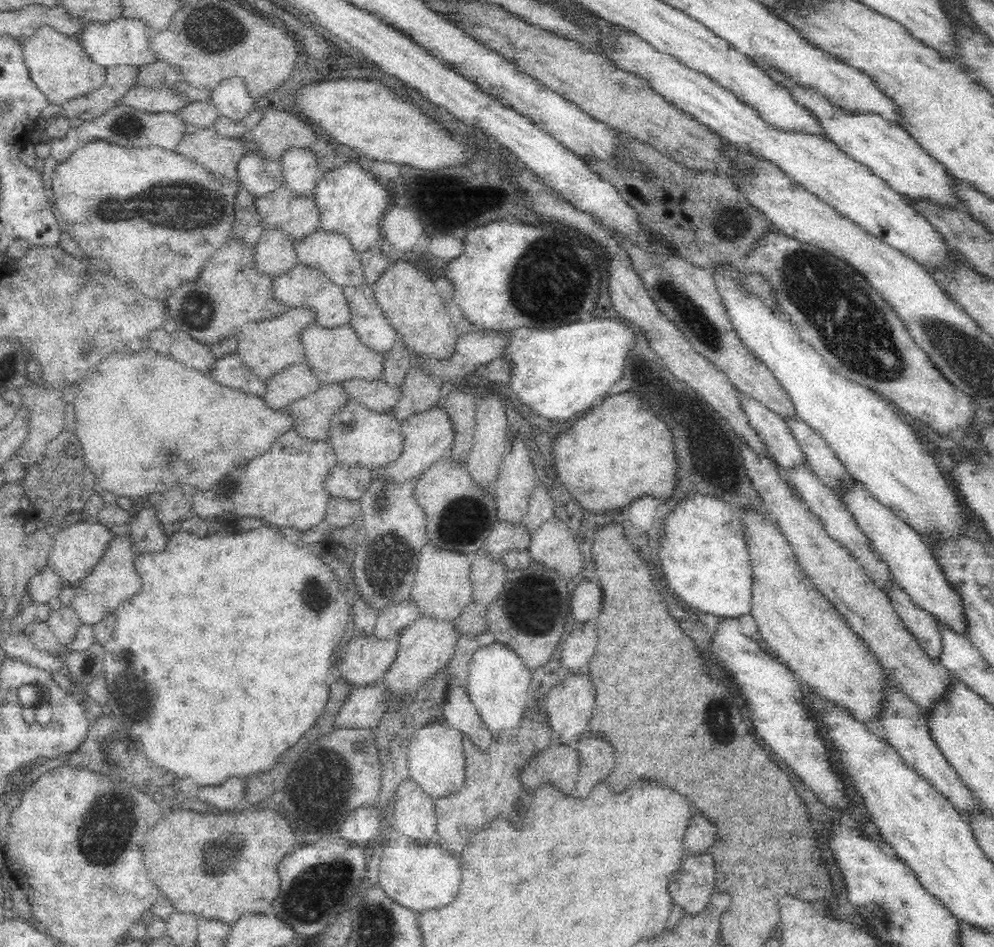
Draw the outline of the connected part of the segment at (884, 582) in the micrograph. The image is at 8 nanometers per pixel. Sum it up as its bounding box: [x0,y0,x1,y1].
[878,577,942,661]

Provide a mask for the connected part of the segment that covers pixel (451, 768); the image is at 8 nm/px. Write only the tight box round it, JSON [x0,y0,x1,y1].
[405,724,465,799]

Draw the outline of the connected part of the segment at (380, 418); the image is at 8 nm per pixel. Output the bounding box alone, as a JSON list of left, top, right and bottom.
[325,400,401,470]

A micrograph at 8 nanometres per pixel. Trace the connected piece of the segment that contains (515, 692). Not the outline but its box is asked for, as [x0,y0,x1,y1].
[467,642,531,733]

